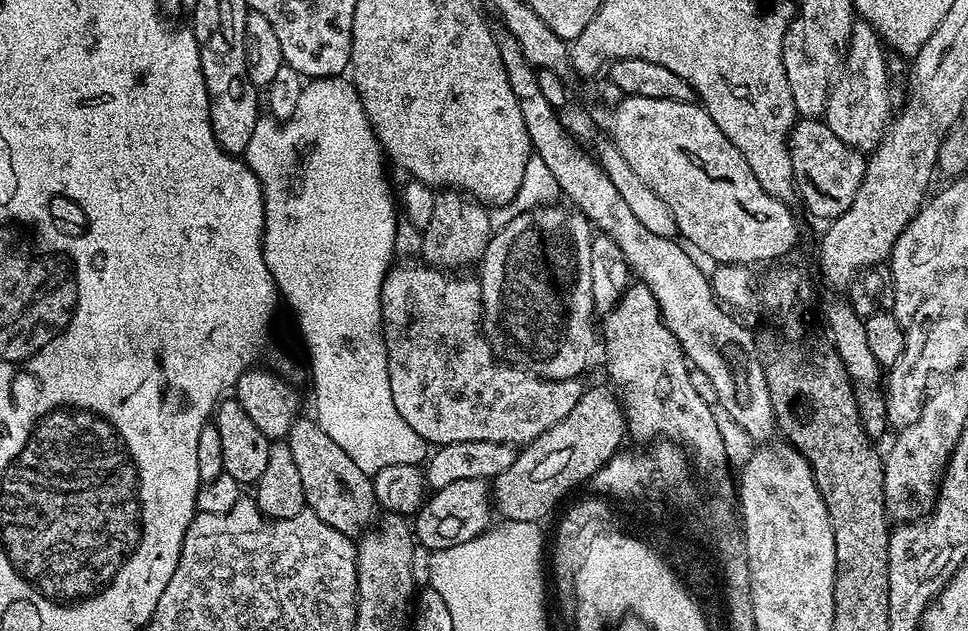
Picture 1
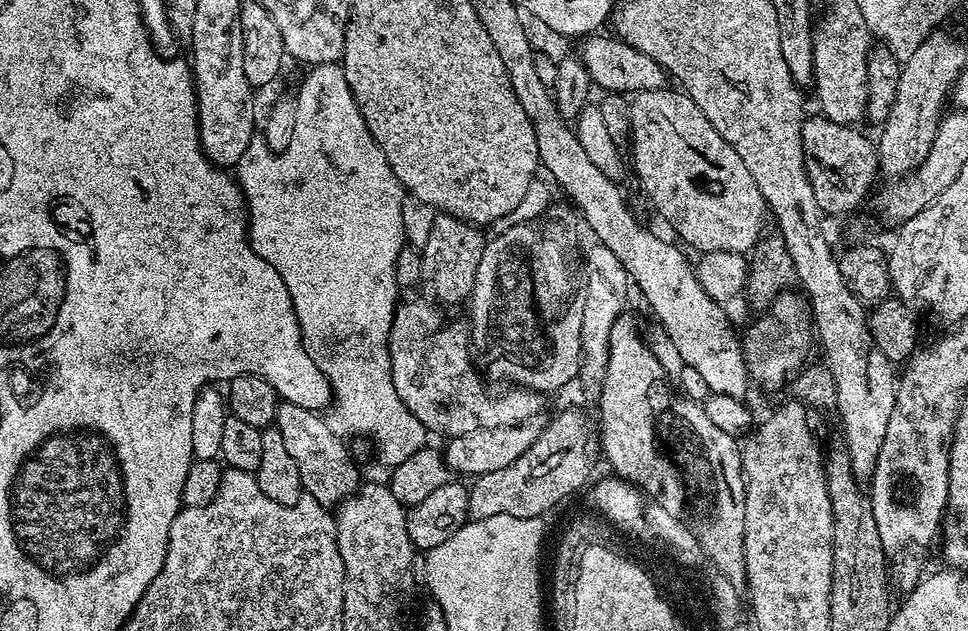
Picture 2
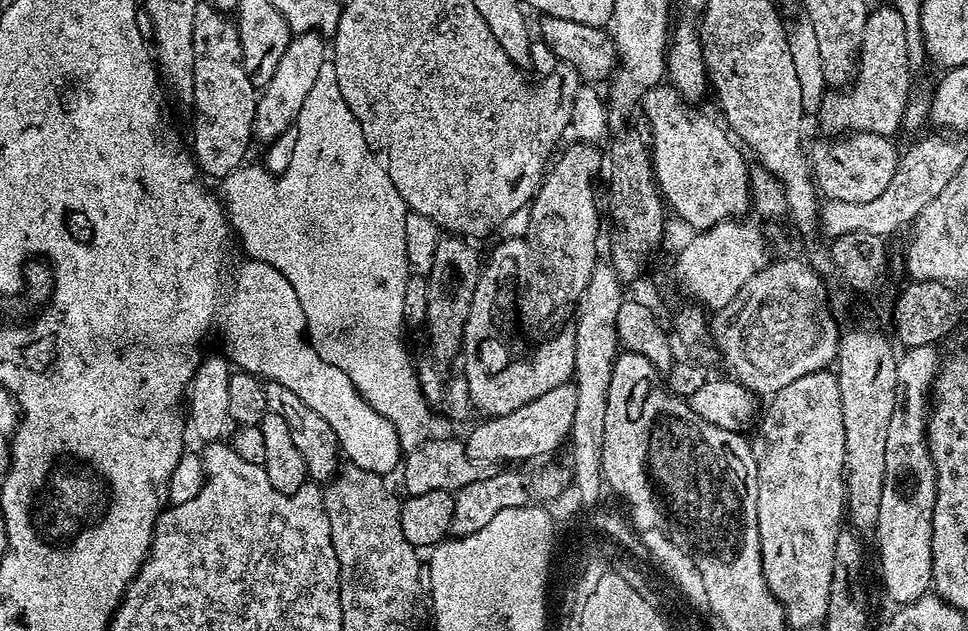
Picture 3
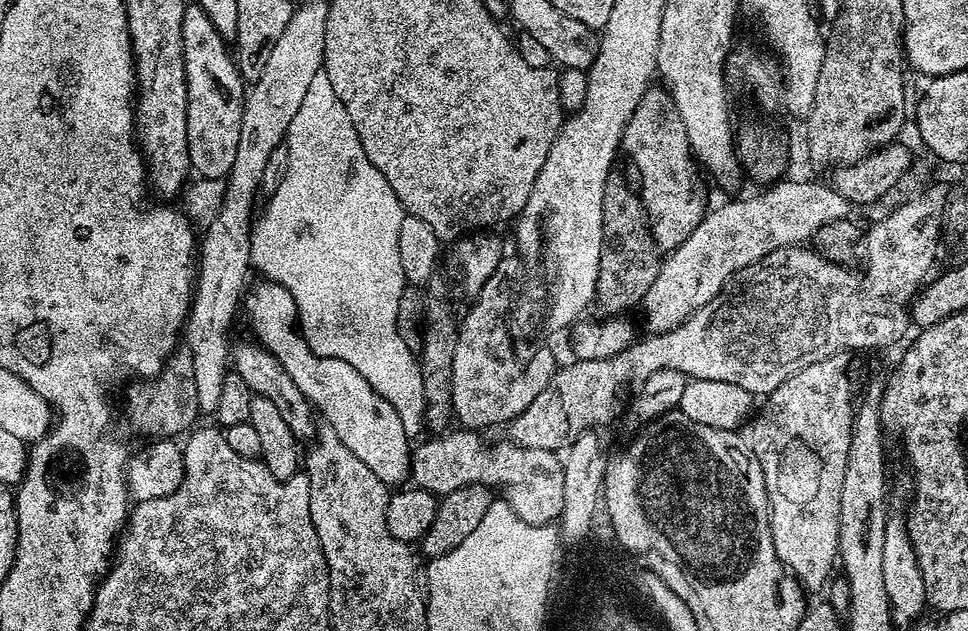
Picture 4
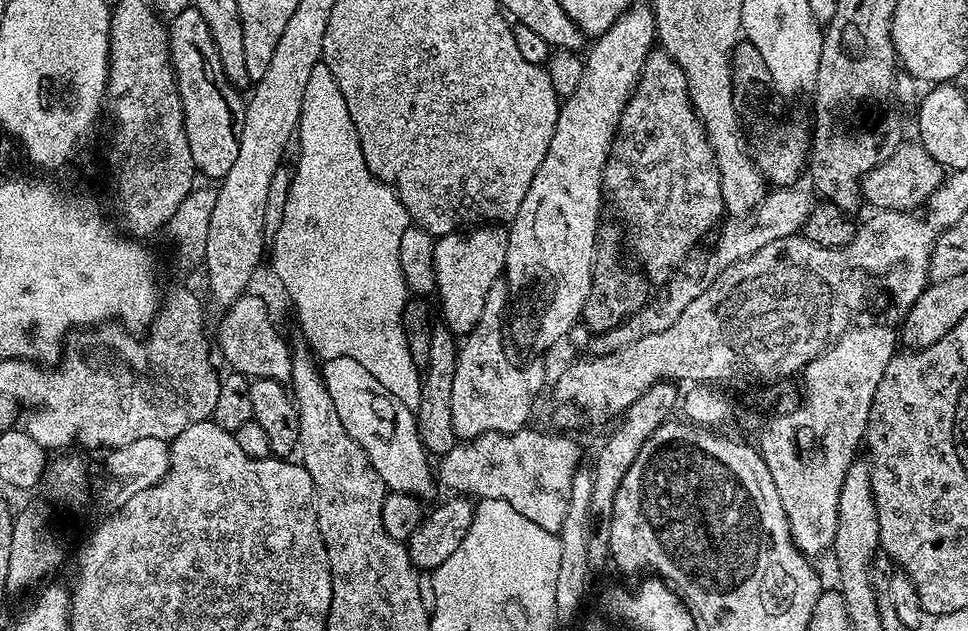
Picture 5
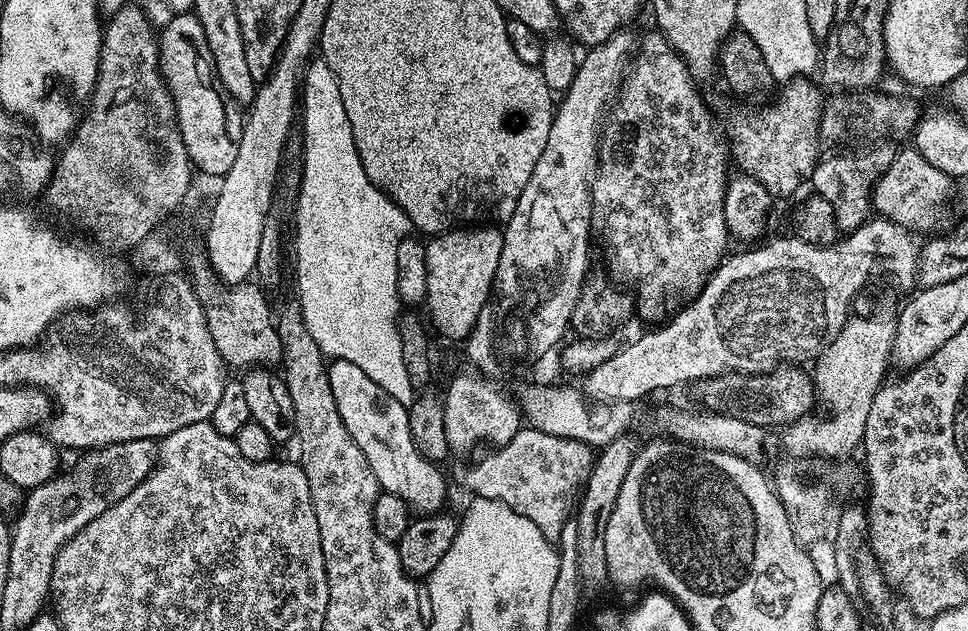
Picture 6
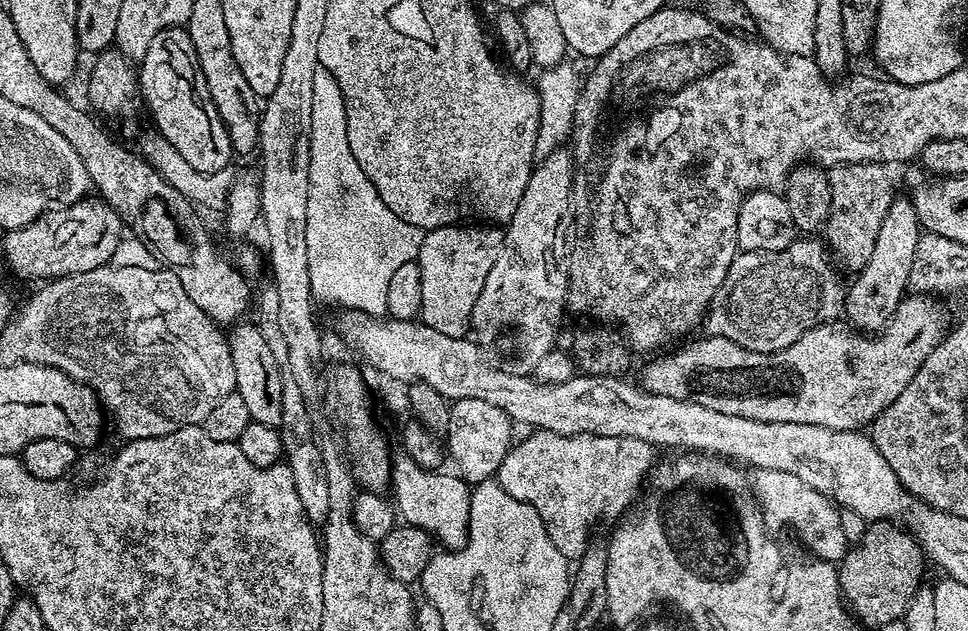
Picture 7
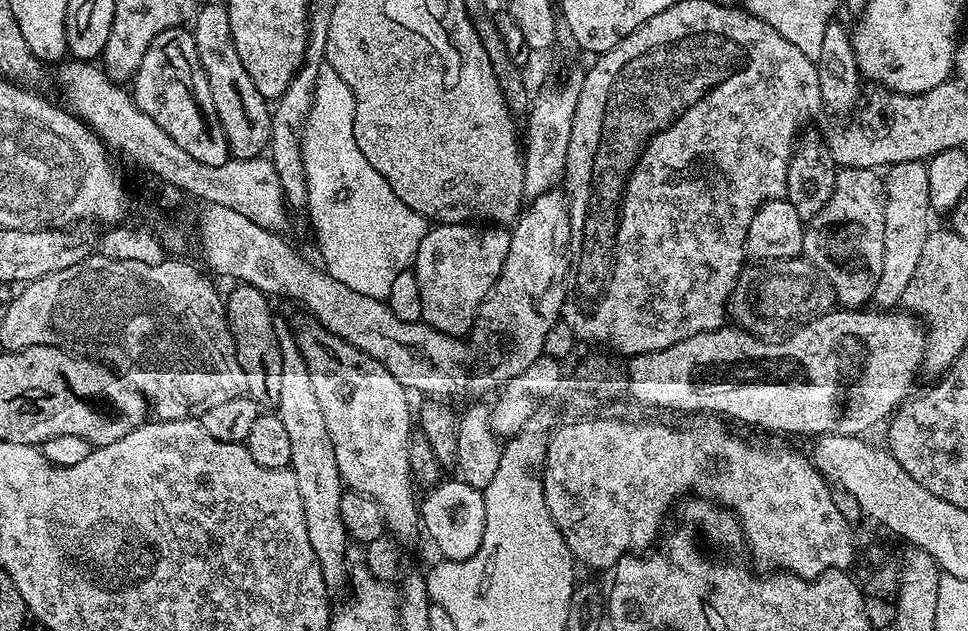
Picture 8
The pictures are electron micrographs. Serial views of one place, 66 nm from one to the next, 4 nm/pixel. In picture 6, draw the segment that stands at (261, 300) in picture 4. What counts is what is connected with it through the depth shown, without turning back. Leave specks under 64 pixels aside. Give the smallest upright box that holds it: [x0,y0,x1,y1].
[328,360,448,513]

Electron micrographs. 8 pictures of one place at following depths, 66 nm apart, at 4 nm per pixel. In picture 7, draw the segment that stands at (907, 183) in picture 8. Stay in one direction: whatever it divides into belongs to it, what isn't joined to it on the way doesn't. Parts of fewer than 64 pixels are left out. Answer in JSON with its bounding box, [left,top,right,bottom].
[843,199,921,334]

